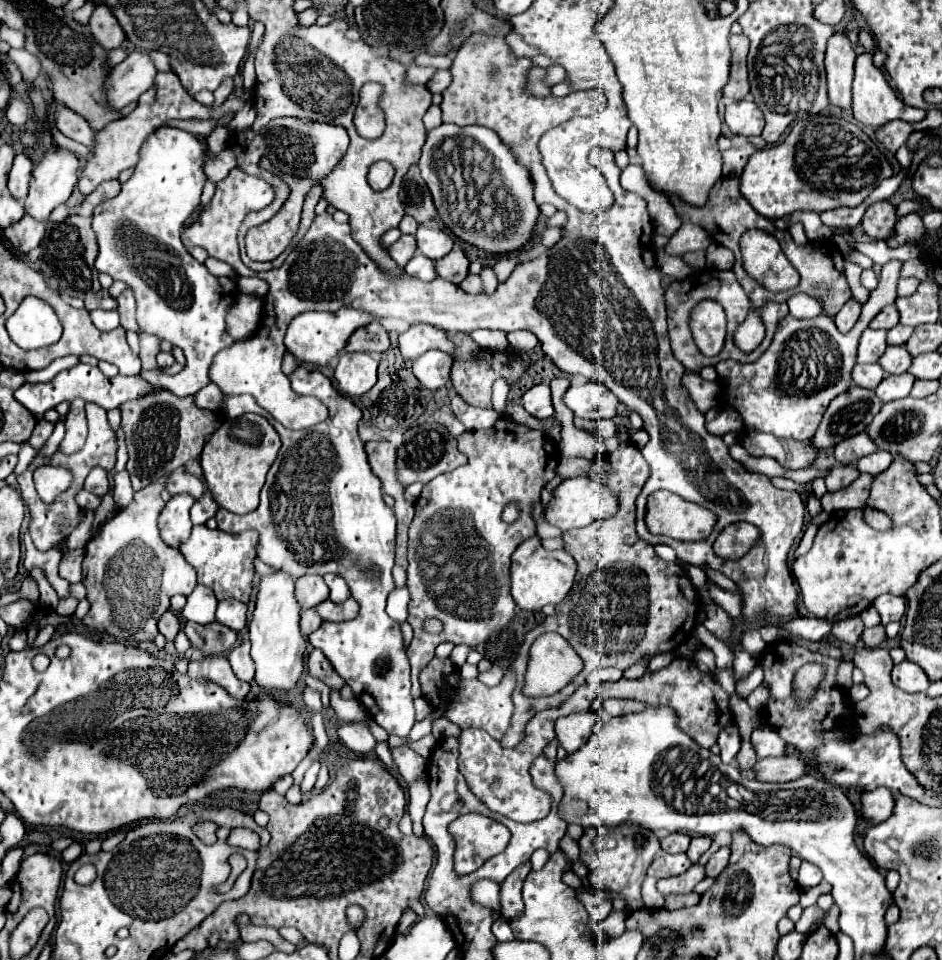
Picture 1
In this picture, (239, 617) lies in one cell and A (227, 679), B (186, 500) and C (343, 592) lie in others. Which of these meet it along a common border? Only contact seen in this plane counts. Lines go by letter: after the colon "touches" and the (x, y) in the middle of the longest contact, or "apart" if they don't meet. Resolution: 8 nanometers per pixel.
A: apart
B: apart
C: apart

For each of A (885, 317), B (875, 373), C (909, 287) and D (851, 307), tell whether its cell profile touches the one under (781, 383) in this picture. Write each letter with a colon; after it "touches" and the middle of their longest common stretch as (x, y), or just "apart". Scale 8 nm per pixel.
A: touches (878, 312)
B: touches (851, 373)
C: touches (896, 286)
D: touches (852, 327)

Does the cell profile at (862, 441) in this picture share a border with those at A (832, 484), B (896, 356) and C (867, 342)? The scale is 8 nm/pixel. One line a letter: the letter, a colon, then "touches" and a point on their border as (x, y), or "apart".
A: touches (846, 464)
B: apart
C: apart

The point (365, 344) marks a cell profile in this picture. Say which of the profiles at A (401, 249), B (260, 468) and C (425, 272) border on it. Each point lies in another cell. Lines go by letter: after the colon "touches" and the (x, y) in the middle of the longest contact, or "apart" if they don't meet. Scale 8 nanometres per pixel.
A: apart
B: apart
C: apart

